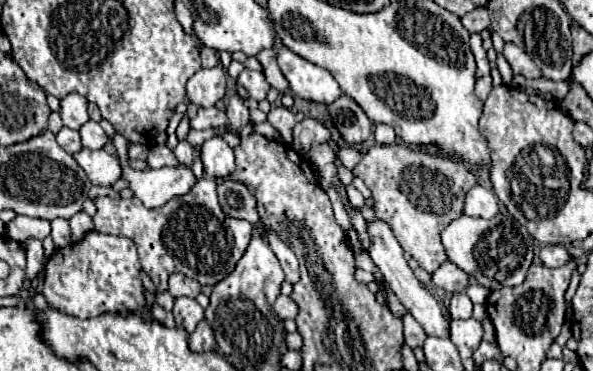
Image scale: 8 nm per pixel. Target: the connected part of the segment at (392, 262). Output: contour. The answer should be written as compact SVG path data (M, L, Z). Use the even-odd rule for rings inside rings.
M373 220L373 222L367 222L367 232L369 232L369 238L371 238L369 254L371 254L373 262L379 266L379 270L383 272L385 282L391 286L391 290L401 300L401 304L409 310L409 314L423 326L423 330L429 336L449 338L449 320L441 314L441 306L431 296L431 292L413 276L413 270L407 266L407 260L403 258L403 248L399 246L397 238L393 236L391 226L387 222L383 222L383 220Z

